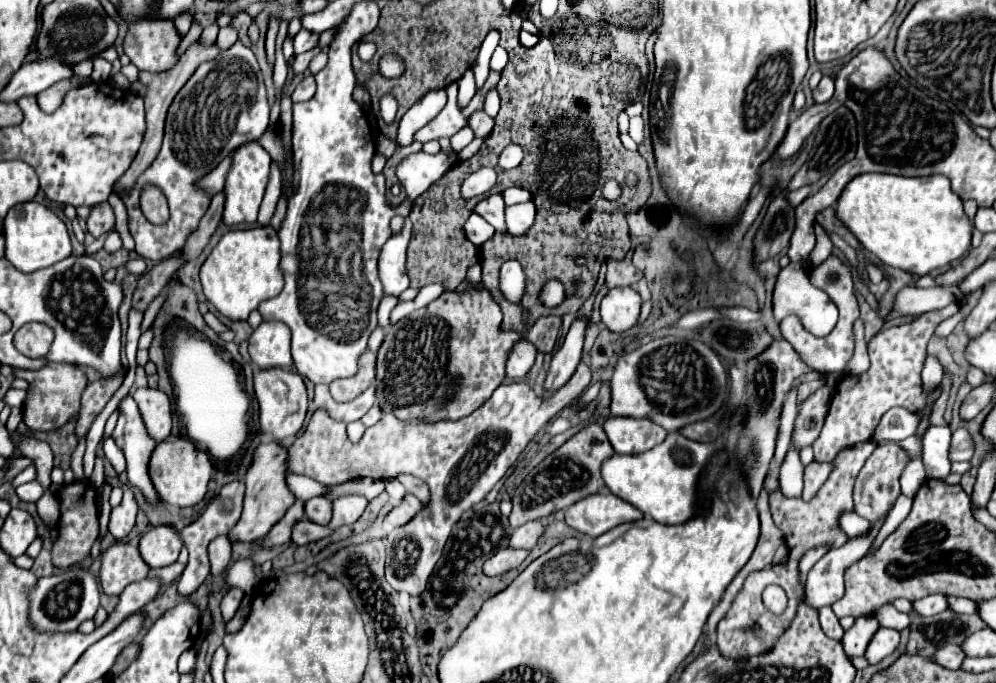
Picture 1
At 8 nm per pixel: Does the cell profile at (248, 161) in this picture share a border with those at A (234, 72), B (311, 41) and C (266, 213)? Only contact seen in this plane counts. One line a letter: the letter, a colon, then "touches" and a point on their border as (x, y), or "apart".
A: touches (243, 144)
B: apart
C: touches (265, 191)

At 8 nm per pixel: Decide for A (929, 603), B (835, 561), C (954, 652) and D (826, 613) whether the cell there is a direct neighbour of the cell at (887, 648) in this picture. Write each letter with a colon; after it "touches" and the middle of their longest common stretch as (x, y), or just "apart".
A: apart
B: apart
C: apart
D: apart

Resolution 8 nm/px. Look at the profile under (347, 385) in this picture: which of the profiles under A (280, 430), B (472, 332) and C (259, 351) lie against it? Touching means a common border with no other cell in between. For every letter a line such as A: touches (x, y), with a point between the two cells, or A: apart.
A: apart
B: touches (374, 368)
C: apart

